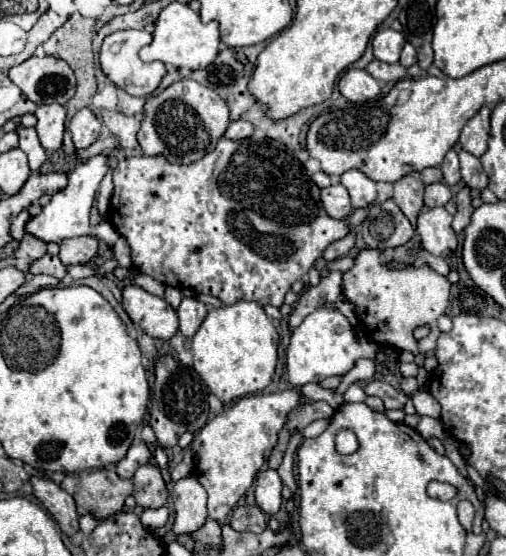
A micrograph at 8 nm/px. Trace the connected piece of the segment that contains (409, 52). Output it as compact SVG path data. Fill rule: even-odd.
M405 44L405 48L403 48L403 52L401 52L401 60L399 60L405 68L409 68L409 66L413 66L413 64L417 64L417 52L415 52L415 48L411 46L411 44Z

